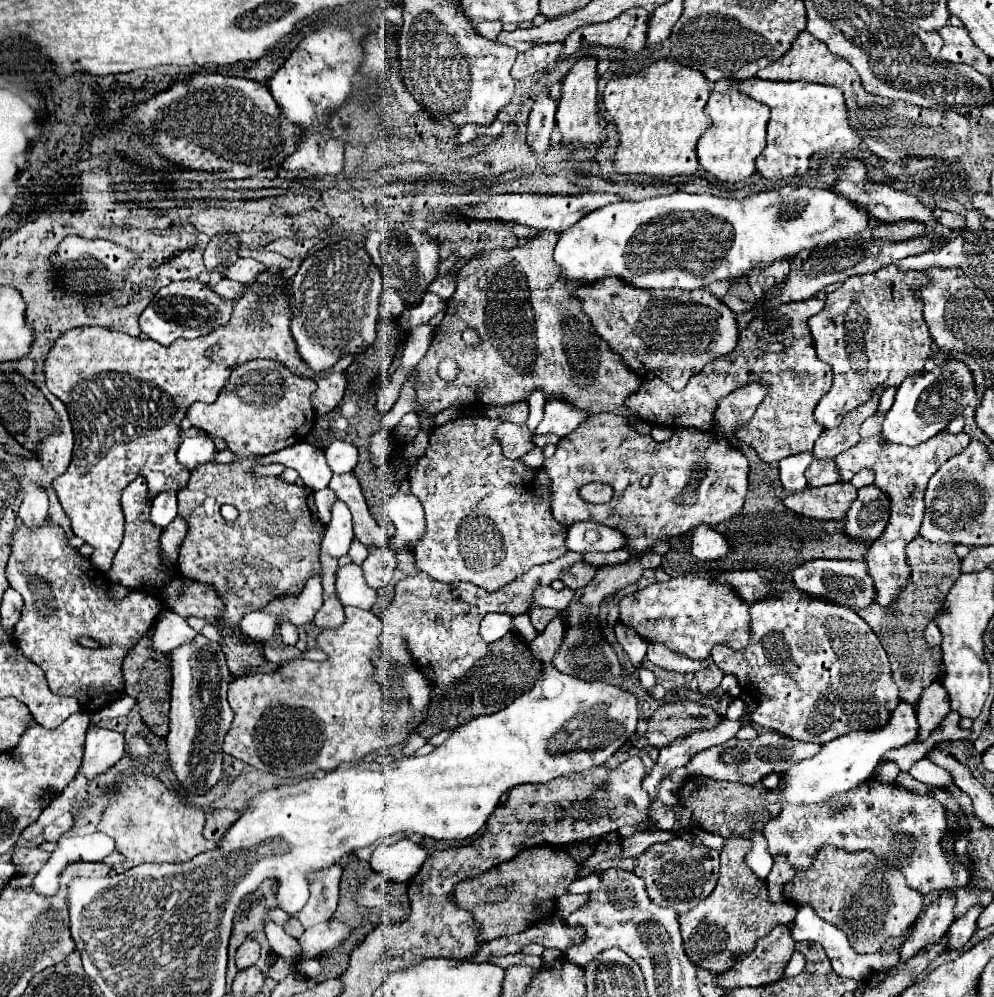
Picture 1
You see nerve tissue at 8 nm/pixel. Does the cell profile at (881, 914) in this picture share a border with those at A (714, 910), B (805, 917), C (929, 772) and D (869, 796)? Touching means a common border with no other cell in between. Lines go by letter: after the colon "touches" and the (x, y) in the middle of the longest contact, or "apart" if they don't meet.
A: touches (791, 903)
B: touches (831, 924)
C: apart
D: touches (862, 850)

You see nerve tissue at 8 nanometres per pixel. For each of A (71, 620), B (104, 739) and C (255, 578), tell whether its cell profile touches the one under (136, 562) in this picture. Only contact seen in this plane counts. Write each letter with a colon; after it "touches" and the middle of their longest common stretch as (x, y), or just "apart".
A: touches (148, 594)
B: apart
C: touches (214, 592)

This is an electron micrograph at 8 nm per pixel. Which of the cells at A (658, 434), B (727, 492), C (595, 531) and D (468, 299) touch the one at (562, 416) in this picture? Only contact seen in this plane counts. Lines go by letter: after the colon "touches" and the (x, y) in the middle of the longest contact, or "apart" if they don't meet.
A: apart
B: touches (575, 428)
C: apart
D: touches (568, 404)

